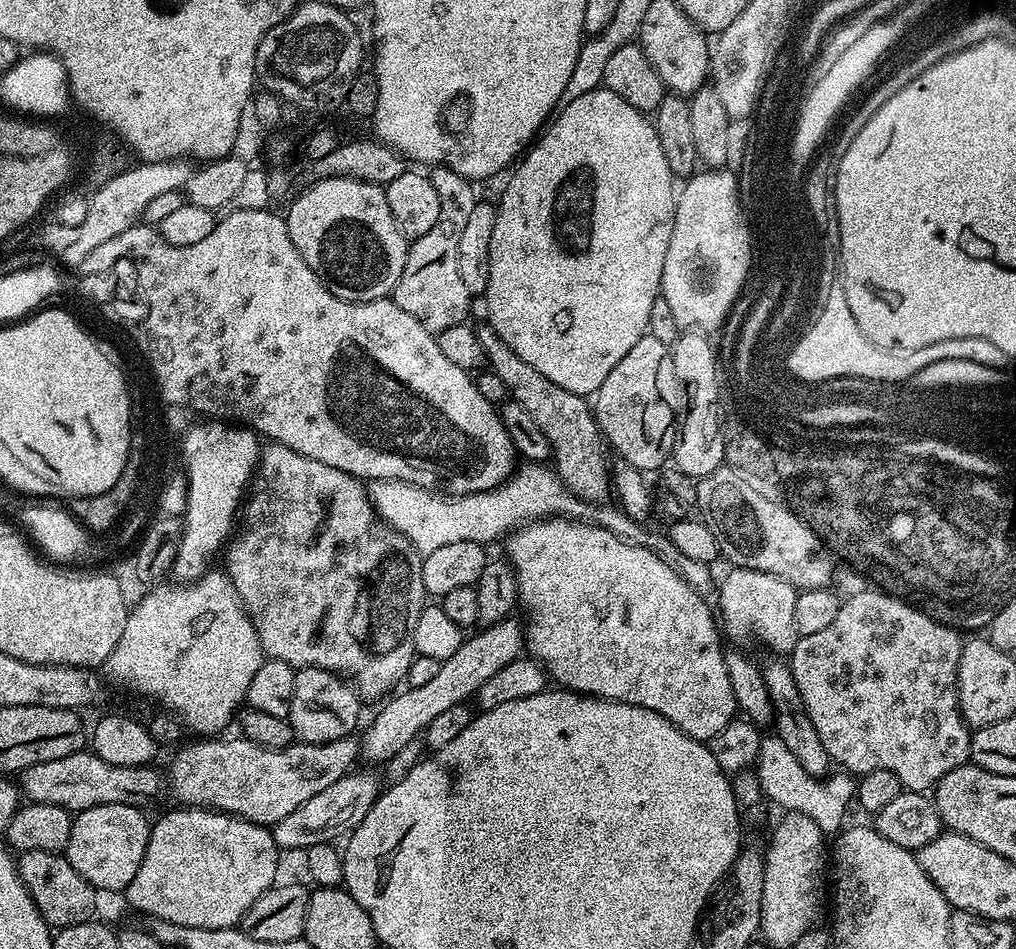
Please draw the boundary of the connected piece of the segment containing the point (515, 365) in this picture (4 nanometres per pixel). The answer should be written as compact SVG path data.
M481 324L481 328L475 329L475 334L484 347L487 367L505 383L507 395L526 406L530 418L534 418L534 423L541 428L542 434L550 438L554 471L564 483L564 487L589 505L603 505L607 501L604 499L613 495L614 485L610 475L606 441L600 425L596 423L589 401L570 390L562 390L562 386L550 382L550 378L542 378L542 374L538 374L538 370L530 366L530 362L522 362L522 358L518 358L514 350L510 350L510 346L501 342L500 335L491 324Z

